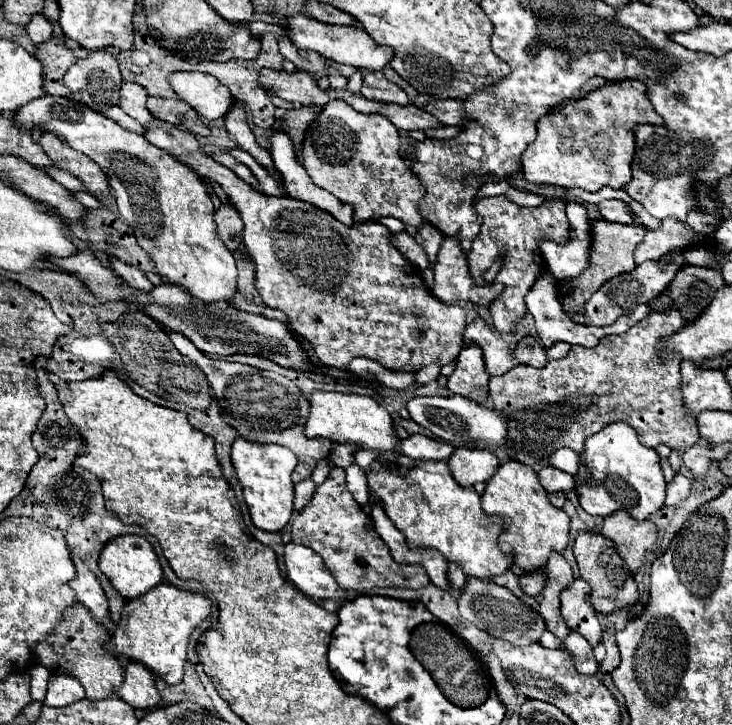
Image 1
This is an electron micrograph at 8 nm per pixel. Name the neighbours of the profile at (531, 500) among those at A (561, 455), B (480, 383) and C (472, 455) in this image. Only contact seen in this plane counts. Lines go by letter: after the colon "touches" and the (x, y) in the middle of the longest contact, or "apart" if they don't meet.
A: apart
B: apart
C: touches (494, 472)

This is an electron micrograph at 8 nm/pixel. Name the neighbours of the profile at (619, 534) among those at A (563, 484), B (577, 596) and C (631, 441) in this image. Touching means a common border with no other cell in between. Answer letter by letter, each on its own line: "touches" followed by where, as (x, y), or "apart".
A: apart
B: apart
C: touches (628, 514)

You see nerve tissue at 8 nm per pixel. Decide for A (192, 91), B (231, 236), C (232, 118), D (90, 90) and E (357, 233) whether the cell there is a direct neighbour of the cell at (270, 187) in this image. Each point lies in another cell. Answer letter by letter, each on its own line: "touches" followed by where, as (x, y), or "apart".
A: apart
B: apart
C: touches (260, 164)
D: apart
E: touches (272, 194)

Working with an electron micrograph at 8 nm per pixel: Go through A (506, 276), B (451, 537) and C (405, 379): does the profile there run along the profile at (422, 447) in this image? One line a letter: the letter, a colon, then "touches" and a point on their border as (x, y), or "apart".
A: apart
B: touches (430, 460)
C: apart

